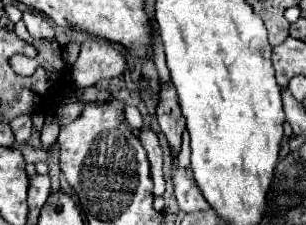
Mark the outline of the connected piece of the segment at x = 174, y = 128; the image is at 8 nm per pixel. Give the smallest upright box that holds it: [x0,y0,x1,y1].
[157,83,185,155]

